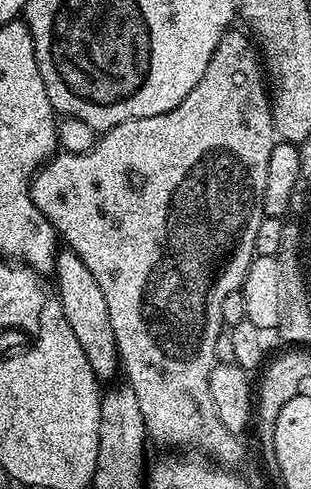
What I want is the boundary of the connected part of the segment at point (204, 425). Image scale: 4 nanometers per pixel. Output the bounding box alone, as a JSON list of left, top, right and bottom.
[32,28,278,464]

